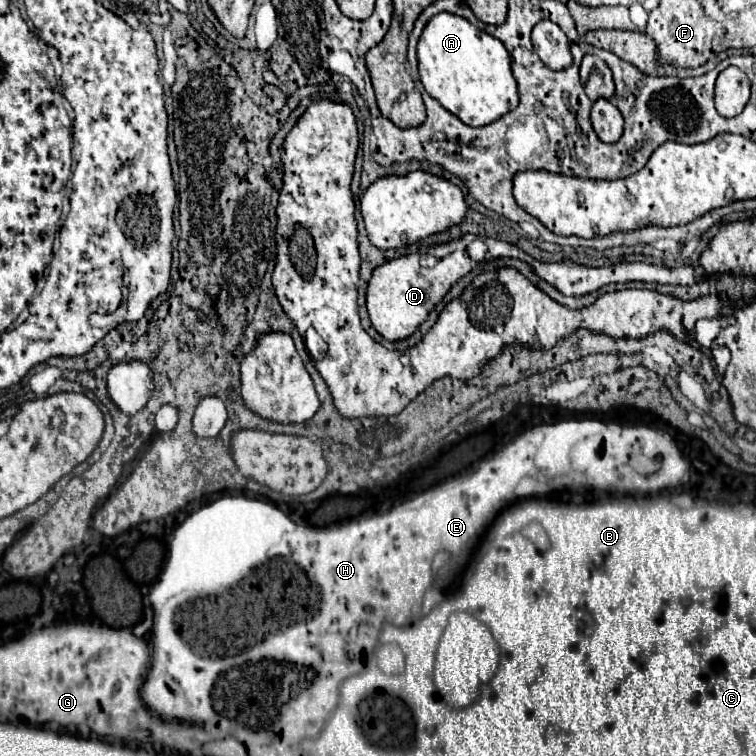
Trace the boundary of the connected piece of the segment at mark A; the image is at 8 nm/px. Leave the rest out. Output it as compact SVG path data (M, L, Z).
M439 13L425 25L417 45L417 59L425 91L469 127L489 125L519 103L505 45L459 15Z

